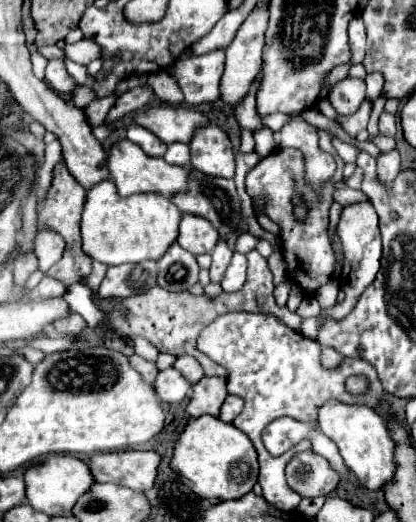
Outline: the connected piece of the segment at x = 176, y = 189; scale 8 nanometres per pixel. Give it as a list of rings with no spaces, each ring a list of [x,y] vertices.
[[[123,139],[111,147],[109,159],[107,159],[109,171],[111,171],[111,181],[117,185],[119,195],[127,197],[133,193],[159,193],[173,197],[177,193],[187,193],[187,179],[189,179],[189,167],[179,167],[179,165],[169,165],[163,159],[149,157],[143,153],[143,149],[129,139]]]

